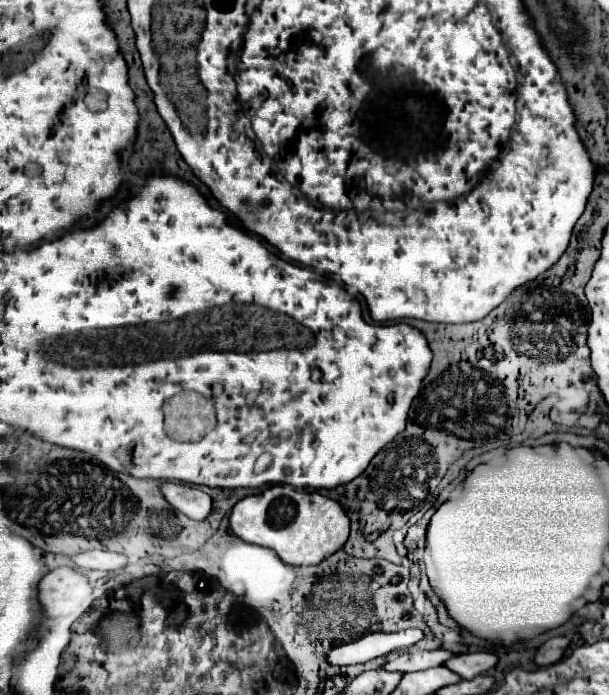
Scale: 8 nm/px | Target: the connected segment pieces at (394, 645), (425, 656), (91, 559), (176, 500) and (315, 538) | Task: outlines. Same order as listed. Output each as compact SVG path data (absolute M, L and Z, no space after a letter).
M409 628L403 632L395 632L395 634L385 634L385 632L377 632L377 634L365 634L363 638L337 646L329 652L329 662L333 666L349 666L349 664L361 664L361 662L369 662L371 658L377 656L385 656L393 650L403 650L409 648L413 644L417 644L419 640L423 640L423 632Z
M411 650L397 654L389 658L389 662L383 666L387 670L401 670L401 672L415 672L415 670L427 670L441 666L449 658L457 656L457 652L451 650Z
M91 550L91 552L83 552L73 556L75 566L79 568L87 568L87 570L107 570L107 572L115 572L121 570L129 564L129 558L117 552L109 552L109 550Z
M165 482L163 494L173 508L183 512L191 520L201 522L211 514L211 496L205 494L203 490L189 486L189 484Z
M273 486L237 502L229 516L231 530L249 544L271 548L285 564L315 566L343 548L349 538L349 518L339 502L311 490Z

